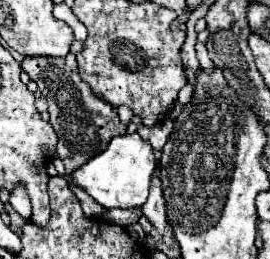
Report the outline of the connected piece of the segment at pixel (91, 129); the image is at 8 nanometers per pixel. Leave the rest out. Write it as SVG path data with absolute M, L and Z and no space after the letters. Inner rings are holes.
M72 52L64 58L26 56L22 60L22 70L26 70L28 76L38 84L38 90L48 102L50 124L58 134L56 156L62 158L62 162L66 164L66 174L74 172L88 158L100 154L114 136L126 134L126 126L120 122L116 108L94 96L88 84L80 80L76 56Z

